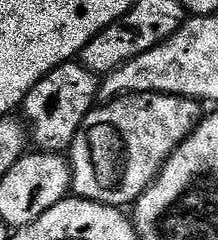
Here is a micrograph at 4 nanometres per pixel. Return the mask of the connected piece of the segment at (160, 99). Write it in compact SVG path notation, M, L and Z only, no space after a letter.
M160 92L121 94L111 101L114 102L100 113L108 126L100 125L96 131L100 135L108 134L104 145L106 150L124 149L126 163L120 179L125 195L136 199L155 181L157 168L168 160L196 128L202 115L201 104L191 98Z

